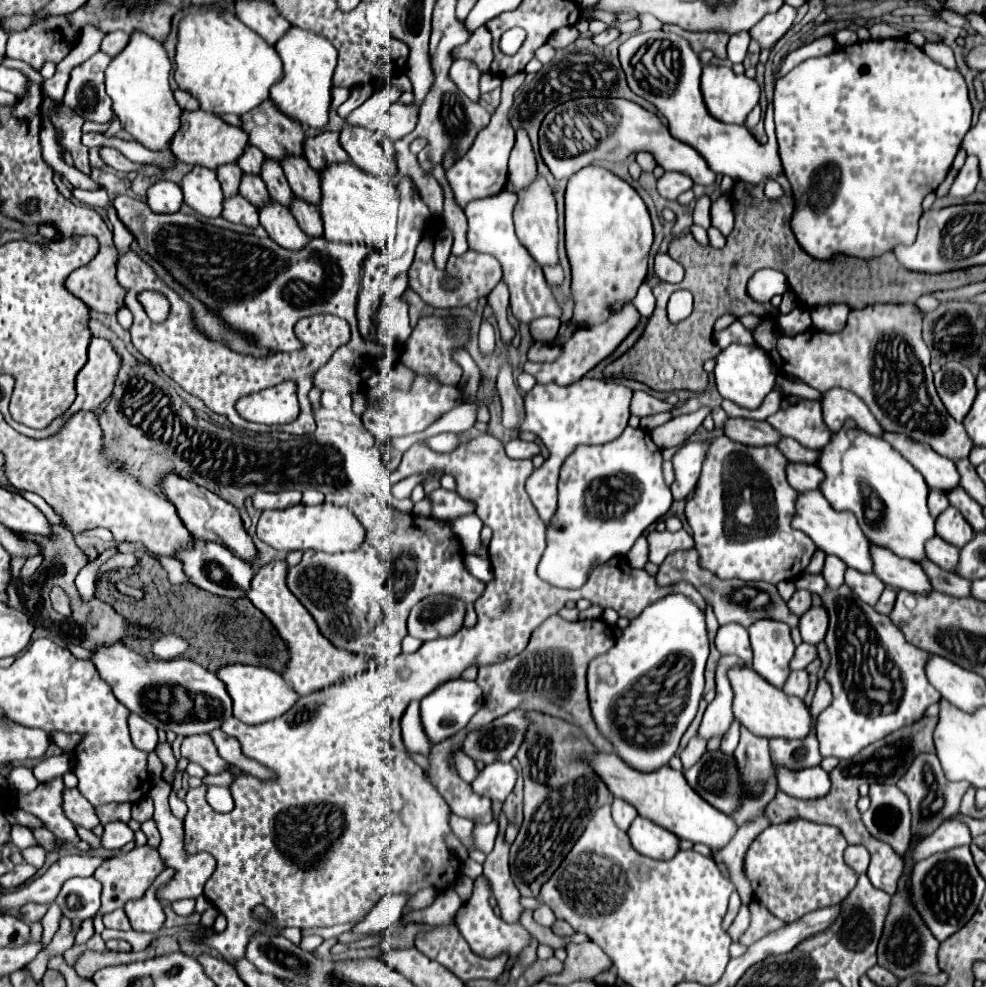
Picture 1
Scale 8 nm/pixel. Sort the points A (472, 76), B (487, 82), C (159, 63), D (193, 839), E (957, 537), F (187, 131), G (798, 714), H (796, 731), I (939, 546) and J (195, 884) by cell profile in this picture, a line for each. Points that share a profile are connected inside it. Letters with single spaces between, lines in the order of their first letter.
A
B
C
D
E
F
G H
I
J

